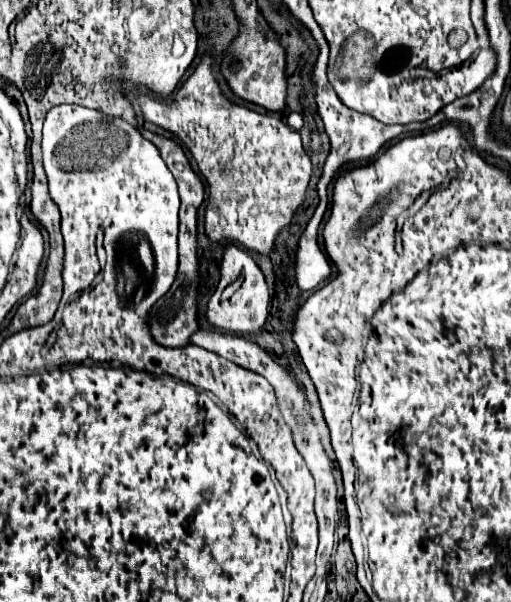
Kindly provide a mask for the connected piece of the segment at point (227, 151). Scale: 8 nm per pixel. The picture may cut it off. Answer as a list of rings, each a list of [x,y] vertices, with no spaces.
[[[204,53],[198,69],[180,87],[176,101],[170,105],[147,94],[135,95],[144,121],[172,132],[196,159],[208,183],[208,205],[204,213],[206,237],[212,243],[228,241],[248,251],[270,255],[278,233],[292,221],[296,209],[306,199],[312,163],[294,129],[284,125],[278,117],[236,105],[222,93],[212,75],[214,61],[214,53]]]

